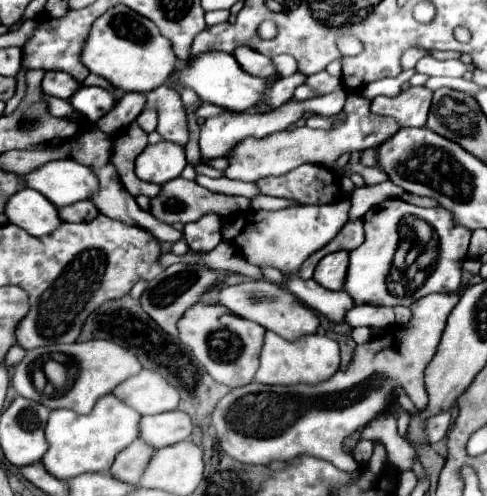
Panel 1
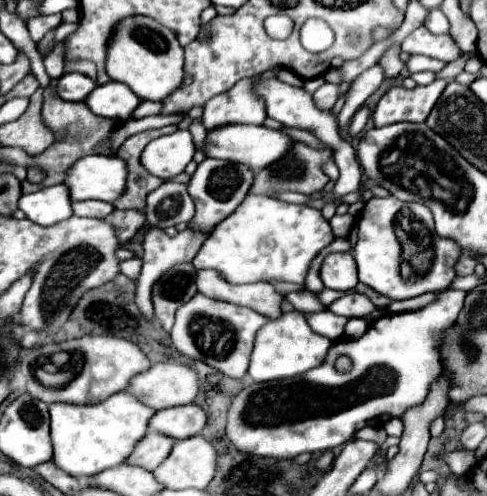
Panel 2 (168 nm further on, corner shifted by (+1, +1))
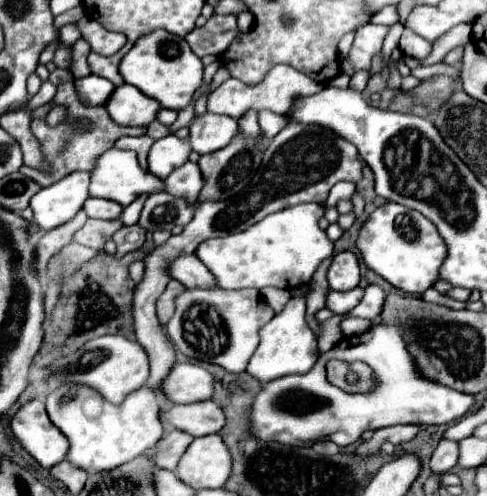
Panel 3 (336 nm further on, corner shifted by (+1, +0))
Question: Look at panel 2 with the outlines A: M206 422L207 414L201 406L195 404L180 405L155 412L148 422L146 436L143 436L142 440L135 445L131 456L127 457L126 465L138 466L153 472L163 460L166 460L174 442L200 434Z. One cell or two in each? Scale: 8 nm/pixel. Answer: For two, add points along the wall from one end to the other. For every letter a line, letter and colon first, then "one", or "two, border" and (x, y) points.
A: two, border (148, 432), (162, 433), (174, 441)

